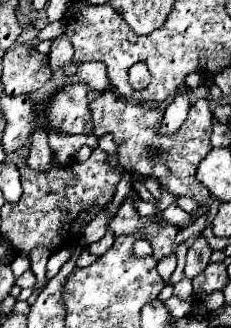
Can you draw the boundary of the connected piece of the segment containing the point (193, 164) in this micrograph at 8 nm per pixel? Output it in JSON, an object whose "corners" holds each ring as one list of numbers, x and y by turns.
{"corners":[[108,93,102,95,102,99,98,99,98,103,102,101,102,109,116,109,118,113,114,113,114,129,104,133,112,133,114,143,118,147,118,161,120,165,130,171,130,173,138,173,144,177,154,177,156,181,160,181,160,185,180,197,192,197,198,203,206,203,210,199,210,191,196,181,196,169,200,165,200,161,210,153,210,135,212,135,212,109,210,109,210,101,202,101,198,99,188,113,188,119,184,121,184,125,172,133,172,135,160,135,158,127,162,123,164,111,158,107,144,107,138,103,130,103,120,95]]}

